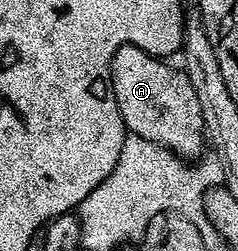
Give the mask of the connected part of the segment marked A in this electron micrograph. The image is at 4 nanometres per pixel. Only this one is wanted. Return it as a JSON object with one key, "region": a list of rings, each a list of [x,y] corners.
{"region":[[[124,44],[119,46],[113,59],[113,93],[115,102],[119,106],[119,114],[126,129],[132,135],[147,138],[147,142],[155,142],[159,146],[169,148],[182,158],[197,158],[202,155],[201,147],[204,149],[207,144],[203,110],[199,110],[199,97],[191,87],[191,78],[187,78],[187,74],[180,67],[172,68],[169,62],[152,56],[150,52],[145,52],[139,46]]]}

